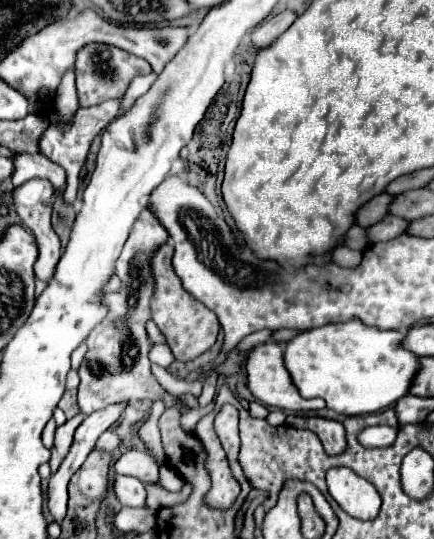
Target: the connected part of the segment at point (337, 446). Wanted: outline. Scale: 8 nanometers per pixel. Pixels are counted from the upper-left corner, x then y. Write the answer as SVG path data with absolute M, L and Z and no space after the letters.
M289 415L287 425L301 427L301 429L311 429L313 433L319 435L325 452L330 455L338 455L344 452L347 439L345 439L345 427L339 421L333 419L323 419L323 417L297 417Z

